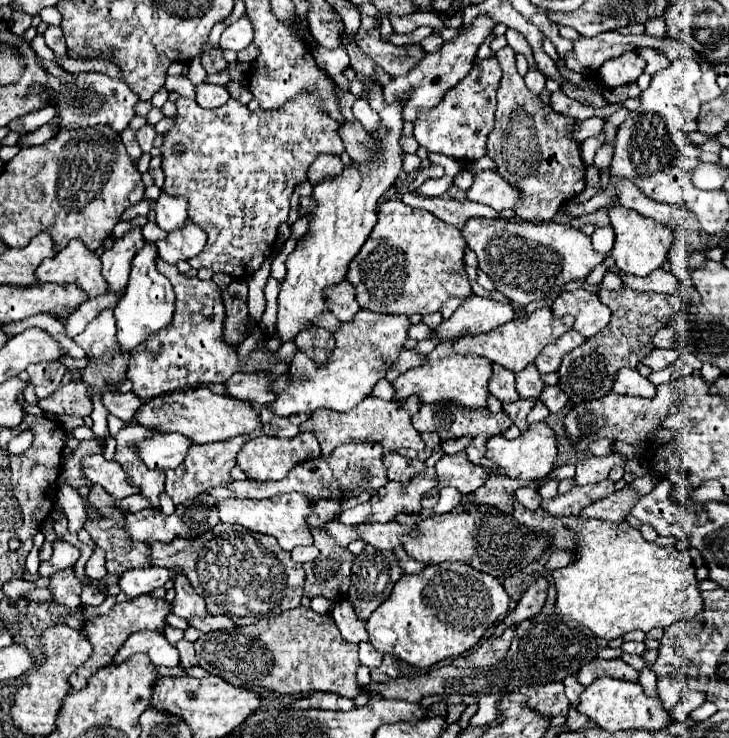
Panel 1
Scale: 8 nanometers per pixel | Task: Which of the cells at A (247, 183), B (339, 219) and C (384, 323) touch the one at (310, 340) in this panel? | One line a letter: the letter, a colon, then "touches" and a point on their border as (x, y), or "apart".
A: apart
B: touches (301, 331)
C: touches (314, 358)

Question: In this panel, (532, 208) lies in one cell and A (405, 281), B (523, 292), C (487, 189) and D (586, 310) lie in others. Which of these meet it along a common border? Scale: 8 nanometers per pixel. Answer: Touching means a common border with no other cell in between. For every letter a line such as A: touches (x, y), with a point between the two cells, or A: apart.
A: apart
B: touches (537, 222)
C: touches (512, 185)
D: apart

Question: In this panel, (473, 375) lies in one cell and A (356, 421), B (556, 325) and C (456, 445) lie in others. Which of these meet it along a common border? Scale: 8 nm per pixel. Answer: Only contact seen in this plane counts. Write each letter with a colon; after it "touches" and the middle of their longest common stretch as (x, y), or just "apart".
A: touches (406, 400)
B: touches (470, 353)
C: apart

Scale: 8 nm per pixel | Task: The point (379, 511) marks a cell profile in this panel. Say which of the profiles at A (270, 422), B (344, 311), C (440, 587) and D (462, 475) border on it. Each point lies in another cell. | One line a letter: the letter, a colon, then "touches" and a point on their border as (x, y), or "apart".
A: apart
B: apart
C: apart
D: touches (435, 476)

